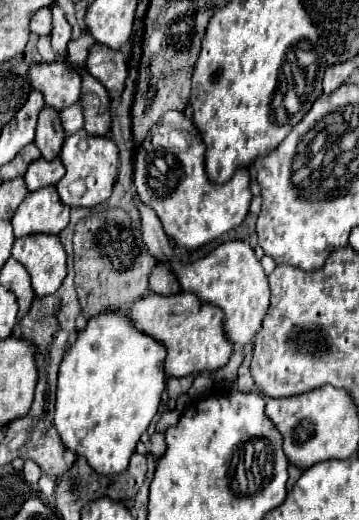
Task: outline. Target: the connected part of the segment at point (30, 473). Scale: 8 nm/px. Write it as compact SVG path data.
M26 460L26 464L24 464L24 478L26 478L26 482L30 482L30 484L34 484L34 482L38 482L38 478L40 478L40 468L38 468L38 464L36 462L30 462L30 460Z

